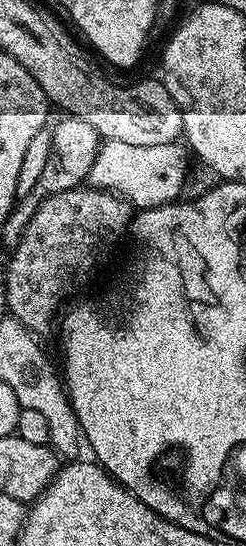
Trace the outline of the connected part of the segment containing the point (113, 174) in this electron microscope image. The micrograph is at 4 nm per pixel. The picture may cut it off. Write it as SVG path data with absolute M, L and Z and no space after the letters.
M107 139L101 144L101 151L91 167L88 179L93 186L113 191L135 208L145 209L179 202L184 195L186 176L191 170L191 156L181 142L168 145L128 145L125 141Z

